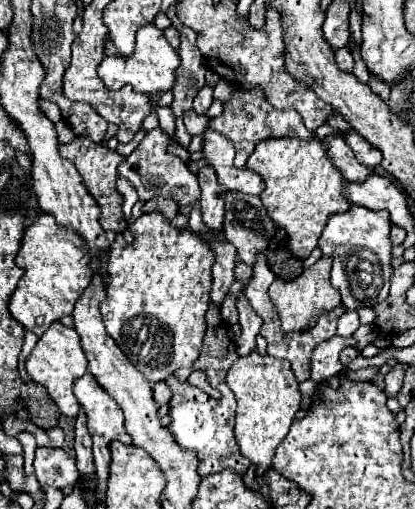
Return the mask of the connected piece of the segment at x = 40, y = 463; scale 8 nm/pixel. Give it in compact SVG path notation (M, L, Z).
M53 447L36 449L34 469L37 481L41 485L53 485L57 489L65 485L75 485L79 479L75 457L69 457L63 449Z

